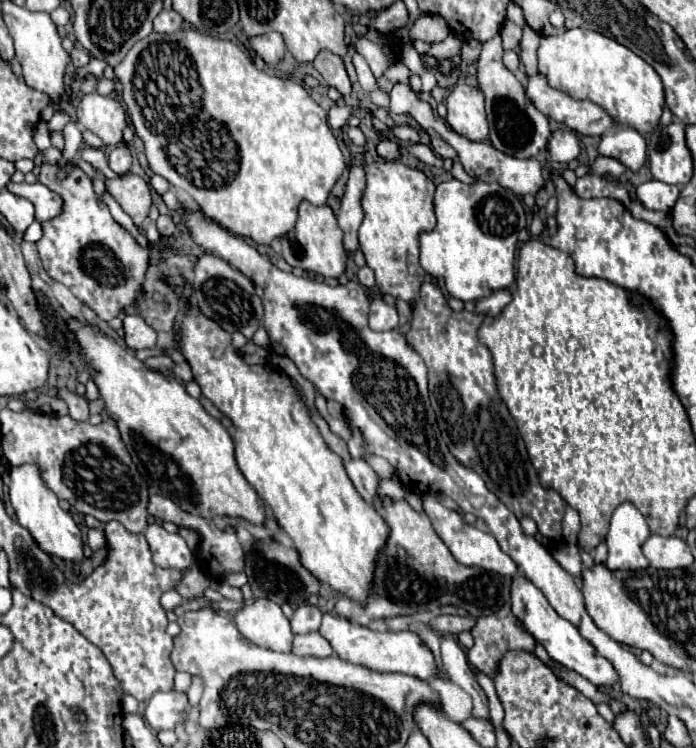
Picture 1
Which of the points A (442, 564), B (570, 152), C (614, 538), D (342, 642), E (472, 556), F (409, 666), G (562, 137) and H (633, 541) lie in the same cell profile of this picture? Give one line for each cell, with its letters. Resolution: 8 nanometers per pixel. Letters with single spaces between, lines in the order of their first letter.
A
B G
C H
D F
E

